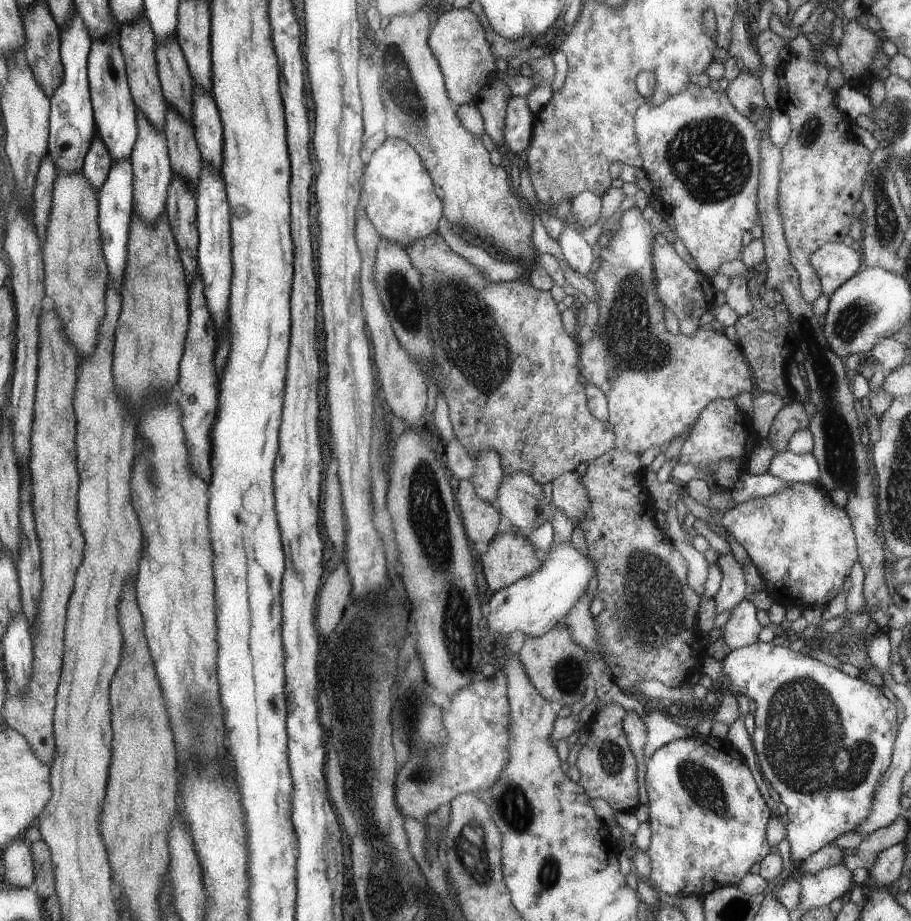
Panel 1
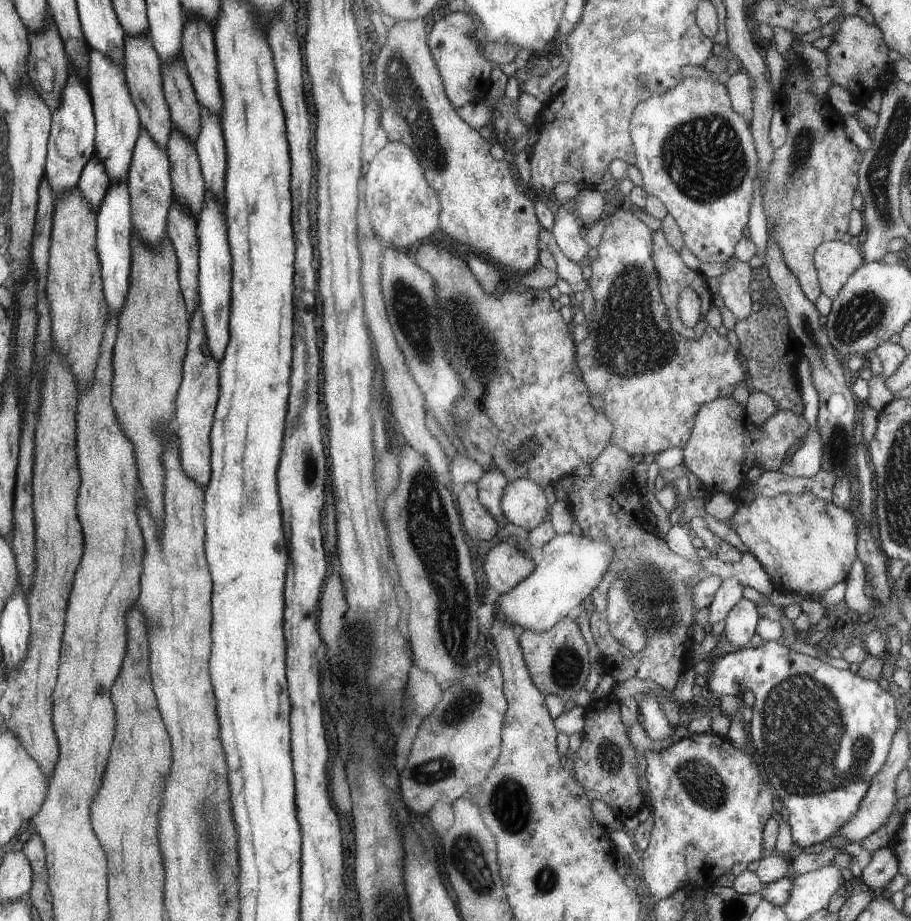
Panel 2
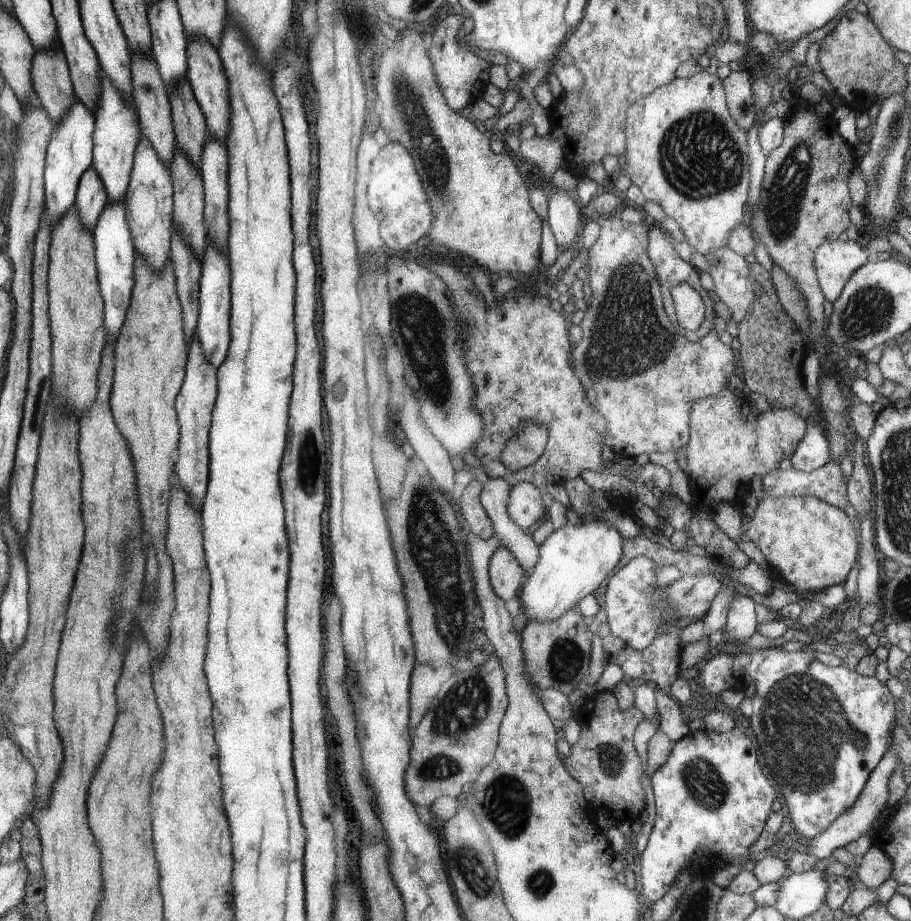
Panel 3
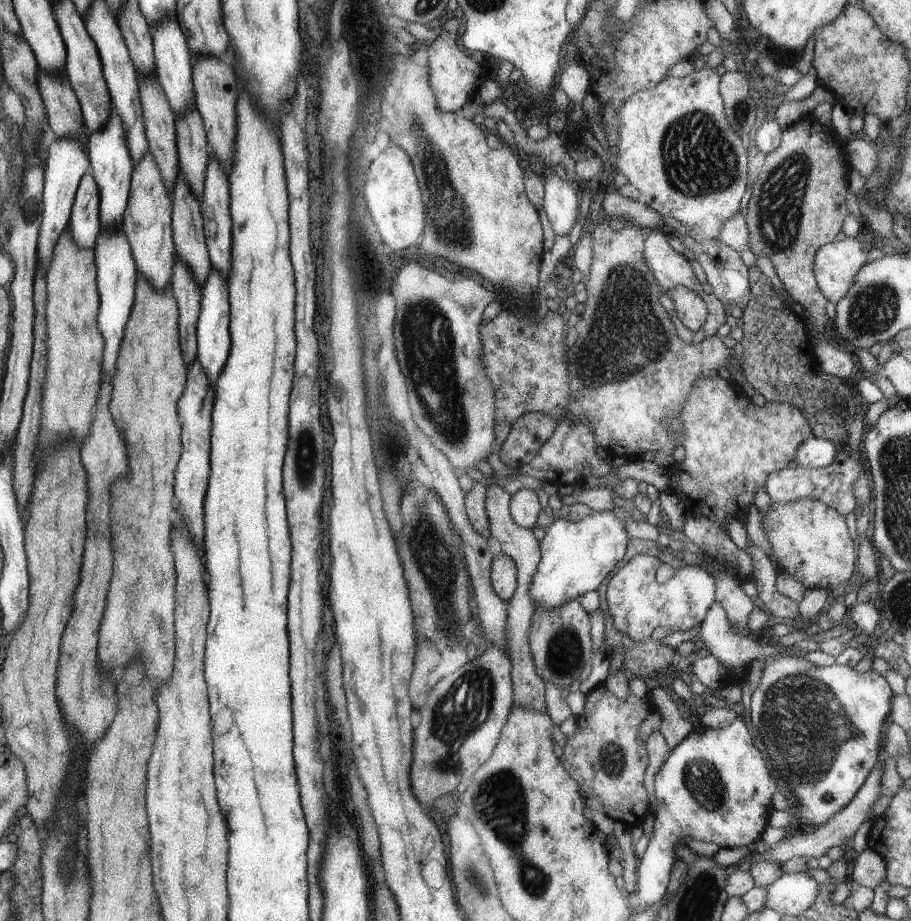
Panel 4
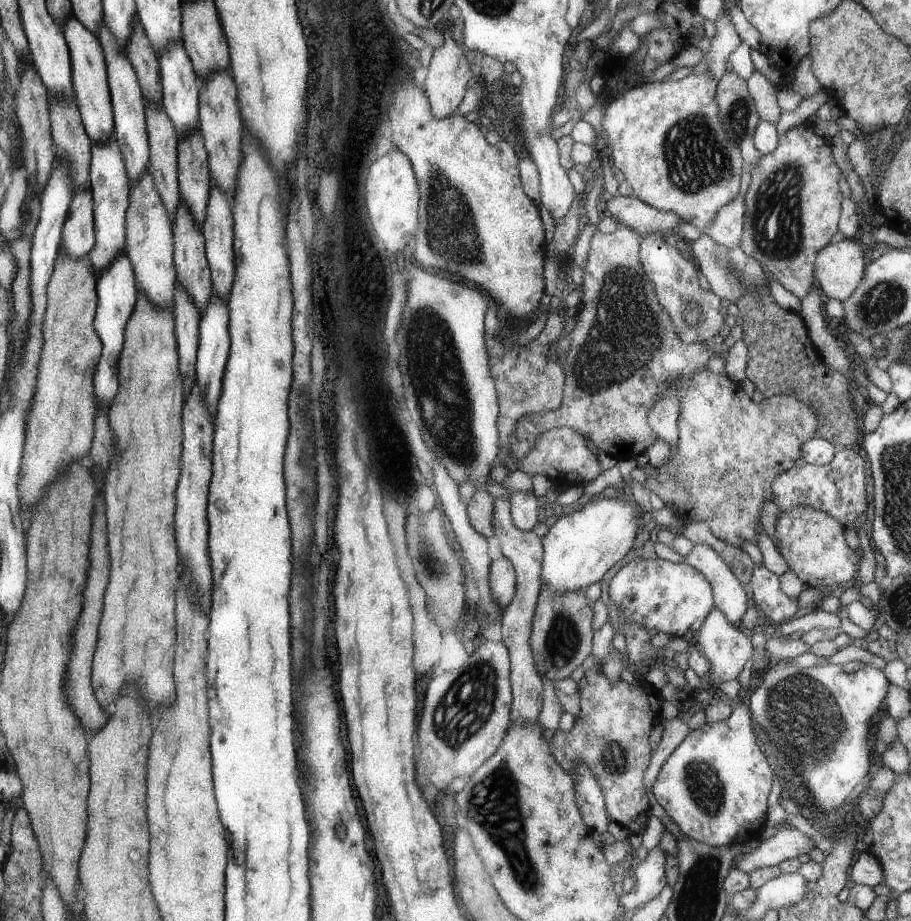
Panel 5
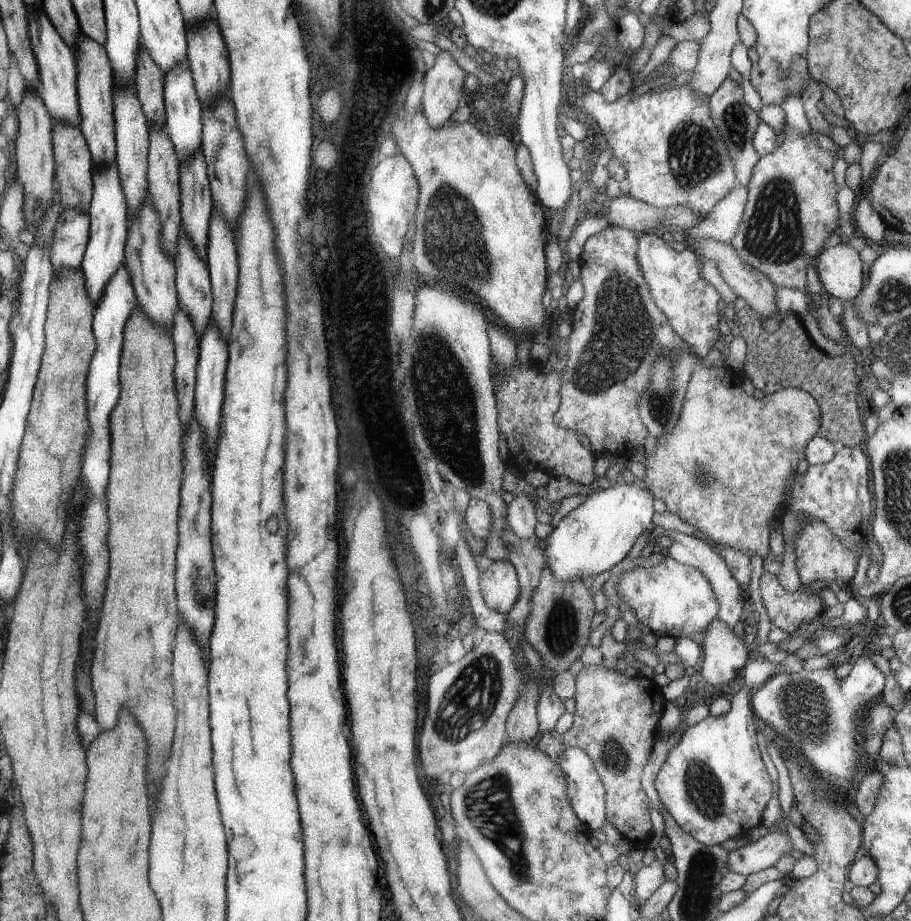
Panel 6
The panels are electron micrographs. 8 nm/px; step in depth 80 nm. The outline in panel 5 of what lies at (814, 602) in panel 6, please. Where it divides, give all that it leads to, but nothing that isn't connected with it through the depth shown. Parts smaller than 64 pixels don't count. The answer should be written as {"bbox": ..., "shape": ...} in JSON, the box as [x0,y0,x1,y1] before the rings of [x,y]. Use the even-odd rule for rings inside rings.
{"bbox":[747,564,799,627],"shape":[[[754,564],[747,590],[753,604],[771,620],[772,627],[783,624],[783,620],[791,618],[799,609],[796,598],[786,596],[779,589],[779,577],[765,569],[762,564]]]}

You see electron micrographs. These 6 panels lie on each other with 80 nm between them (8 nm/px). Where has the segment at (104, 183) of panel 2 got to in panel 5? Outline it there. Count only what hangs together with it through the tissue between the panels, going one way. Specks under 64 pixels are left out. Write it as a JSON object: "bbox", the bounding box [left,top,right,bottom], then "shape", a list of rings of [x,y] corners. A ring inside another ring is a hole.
{"bbox":[61,188,97,256],"shape":[[[92,188],[77,191],[64,226],[61,251],[69,256],[87,256],[95,248],[97,242],[95,215],[95,201]]]}

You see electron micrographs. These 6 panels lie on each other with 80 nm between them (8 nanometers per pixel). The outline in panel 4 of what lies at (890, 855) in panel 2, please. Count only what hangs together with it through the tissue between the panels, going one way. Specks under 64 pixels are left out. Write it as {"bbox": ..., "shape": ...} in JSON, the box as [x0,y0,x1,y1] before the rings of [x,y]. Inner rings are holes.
{"bbox":[851,849,886,889],"shape":[[[865,849],[858,854],[851,876],[859,887],[874,889],[886,875],[886,864],[878,852]]]}

